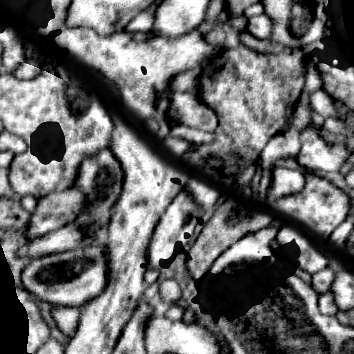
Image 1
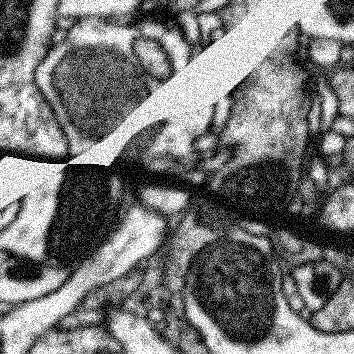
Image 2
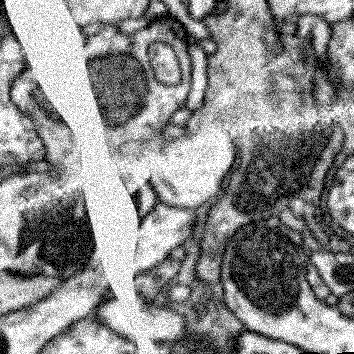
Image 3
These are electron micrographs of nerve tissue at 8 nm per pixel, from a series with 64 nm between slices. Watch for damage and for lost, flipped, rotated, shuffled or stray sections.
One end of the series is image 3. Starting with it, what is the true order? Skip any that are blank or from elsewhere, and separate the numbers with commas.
3, 2, 1

